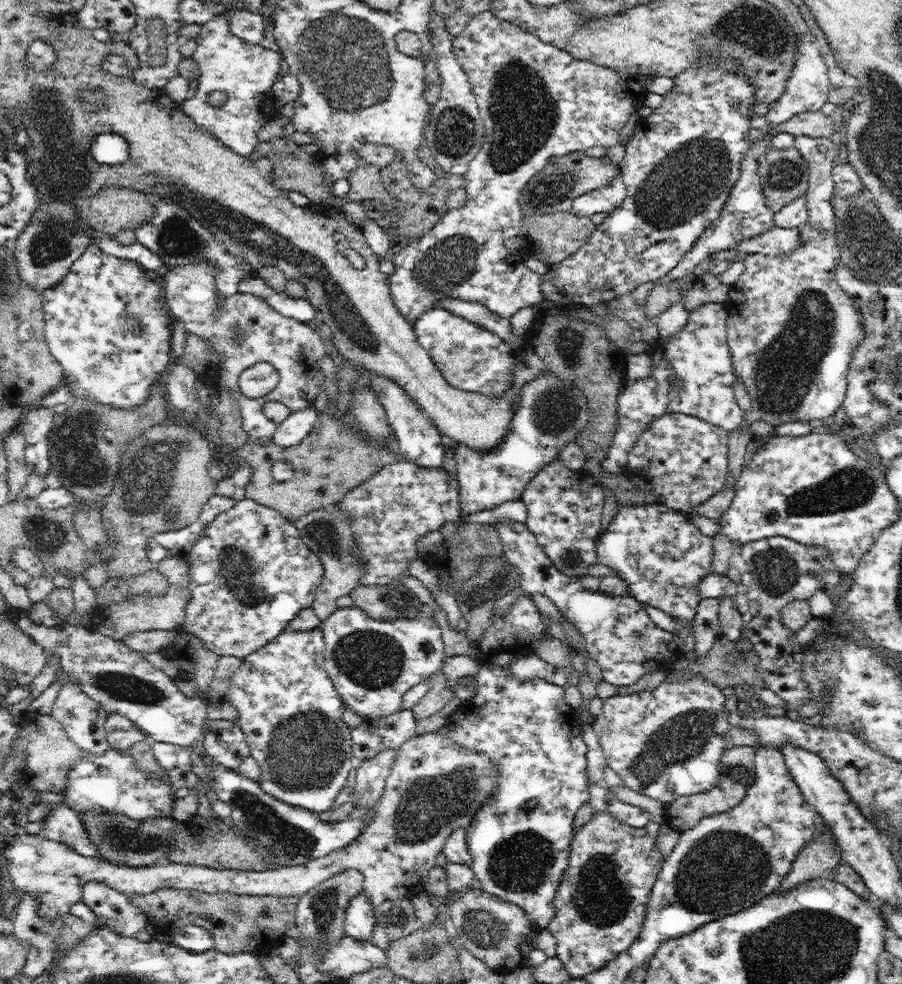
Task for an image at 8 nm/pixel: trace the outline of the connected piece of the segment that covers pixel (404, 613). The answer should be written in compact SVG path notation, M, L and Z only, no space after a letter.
M398 582L378 586L362 586L350 592L353 604L374 620L415 619L420 615L418 596Z

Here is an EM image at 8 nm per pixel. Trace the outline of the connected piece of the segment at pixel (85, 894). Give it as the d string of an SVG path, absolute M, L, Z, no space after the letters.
M87 882L81 890L81 900L97 915L102 925L120 935L135 937L149 923L127 895L106 883Z

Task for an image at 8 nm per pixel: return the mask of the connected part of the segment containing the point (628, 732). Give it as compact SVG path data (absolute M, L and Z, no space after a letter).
M692 675L688 680L682 679L679 681L661 682L651 691L632 692L631 694L626 694L624 696L616 694L603 699L603 712L598 716L594 716L594 720L591 722L591 725L594 731L596 731L596 735L598 735L599 743L602 747L609 768L612 768L612 771L616 772L616 774L622 778L624 786L657 801L662 801L664 804L668 805L676 800L676 798L708 791L718 784L719 777L721 776L720 760L722 760L722 752L724 752L724 750L729 746L726 744L724 734L726 734L728 729L731 727L730 722L728 722L728 717L724 715L724 702L726 702L726 698L716 684L706 680L704 675Z

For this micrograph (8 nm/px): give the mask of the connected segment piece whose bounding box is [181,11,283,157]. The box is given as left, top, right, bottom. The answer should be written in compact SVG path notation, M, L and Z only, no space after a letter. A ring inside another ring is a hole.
M232 12L214 15L200 28L195 38L197 47L193 59L198 63L200 74L194 84L191 98L181 103L184 114L203 126L222 144L236 154L248 157L259 145L258 130L276 117L272 85L280 77L283 55L258 44L250 44L232 34L229 24ZM223 91L228 95L224 105L213 106L209 102L212 92Z

